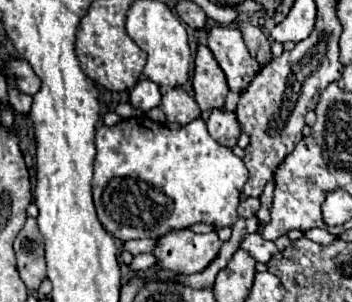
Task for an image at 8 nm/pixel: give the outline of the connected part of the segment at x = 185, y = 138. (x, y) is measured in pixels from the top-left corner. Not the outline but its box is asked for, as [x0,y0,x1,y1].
[92,116,248,242]

